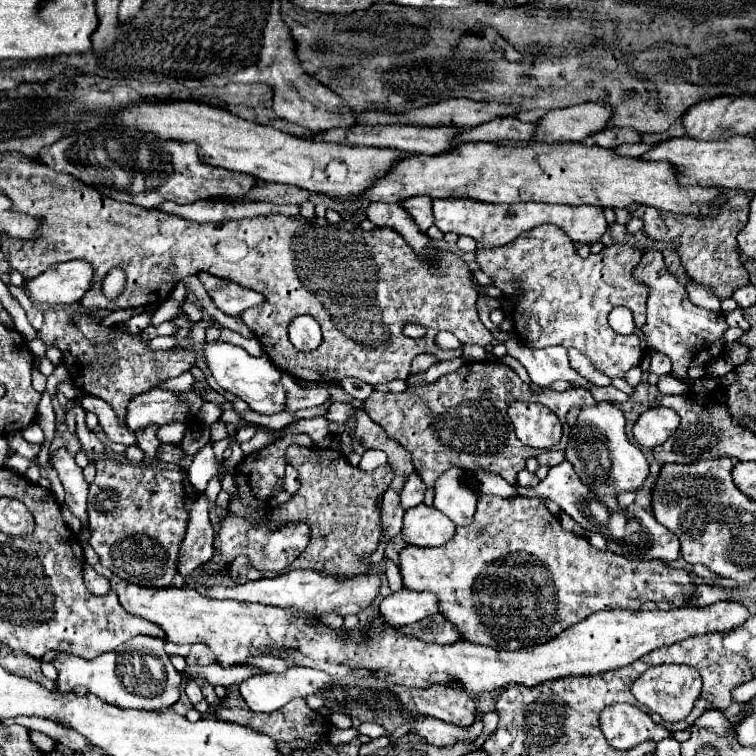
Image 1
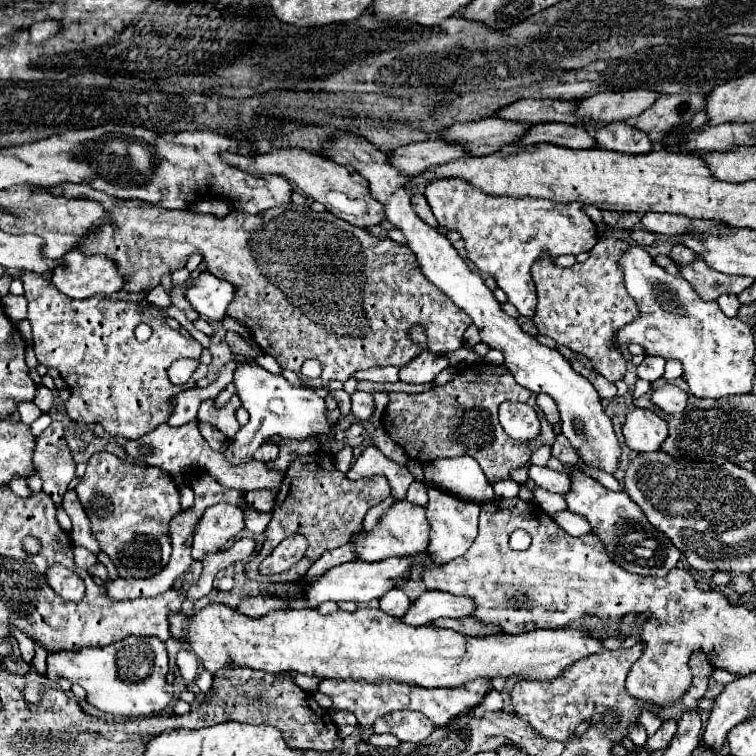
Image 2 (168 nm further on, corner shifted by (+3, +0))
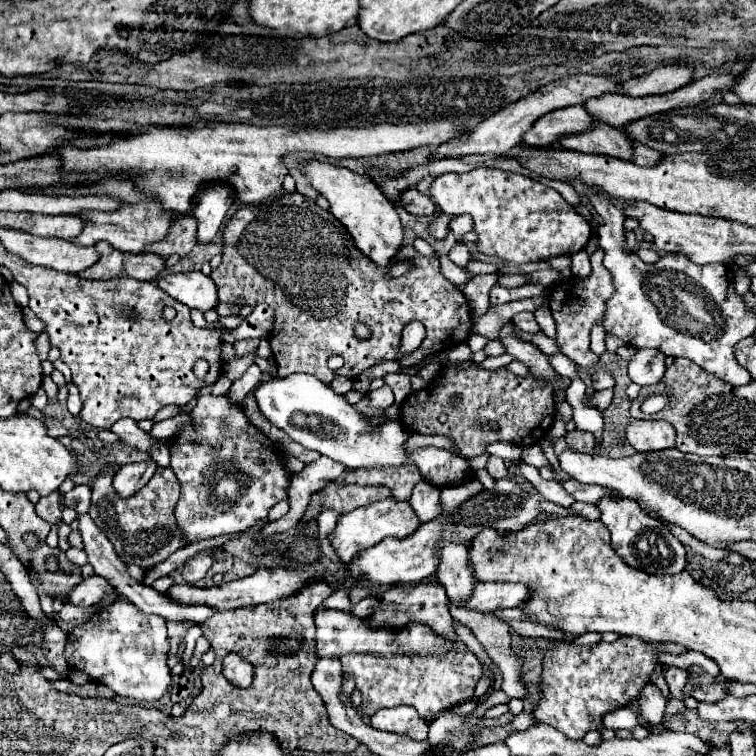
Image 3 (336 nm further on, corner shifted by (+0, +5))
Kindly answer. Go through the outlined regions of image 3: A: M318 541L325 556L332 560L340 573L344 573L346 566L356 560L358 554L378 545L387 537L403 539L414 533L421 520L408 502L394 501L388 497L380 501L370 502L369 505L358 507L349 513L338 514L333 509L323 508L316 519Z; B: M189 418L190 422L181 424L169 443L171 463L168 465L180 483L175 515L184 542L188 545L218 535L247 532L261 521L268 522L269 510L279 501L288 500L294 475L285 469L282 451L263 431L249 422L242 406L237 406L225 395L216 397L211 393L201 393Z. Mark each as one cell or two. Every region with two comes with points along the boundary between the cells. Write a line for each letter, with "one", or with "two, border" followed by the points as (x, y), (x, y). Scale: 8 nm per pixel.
A: two, border (339, 514), (334, 527), (327, 537), (332, 550), (345, 566)
B: one

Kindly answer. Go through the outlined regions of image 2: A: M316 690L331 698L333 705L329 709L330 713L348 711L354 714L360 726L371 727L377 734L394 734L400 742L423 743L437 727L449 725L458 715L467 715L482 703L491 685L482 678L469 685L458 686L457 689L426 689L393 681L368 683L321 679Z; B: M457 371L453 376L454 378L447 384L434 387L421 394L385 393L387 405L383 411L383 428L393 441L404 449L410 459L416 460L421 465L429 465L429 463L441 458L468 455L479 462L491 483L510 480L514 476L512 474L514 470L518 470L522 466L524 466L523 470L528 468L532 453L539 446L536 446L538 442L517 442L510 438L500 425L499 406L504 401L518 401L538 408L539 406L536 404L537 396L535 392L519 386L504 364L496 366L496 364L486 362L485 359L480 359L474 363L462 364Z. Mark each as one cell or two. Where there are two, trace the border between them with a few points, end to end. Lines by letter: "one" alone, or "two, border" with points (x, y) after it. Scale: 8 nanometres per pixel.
A: two, border (372, 727), (373, 723), (380, 716), (397, 710), (421, 711), (436, 727)
B: one

